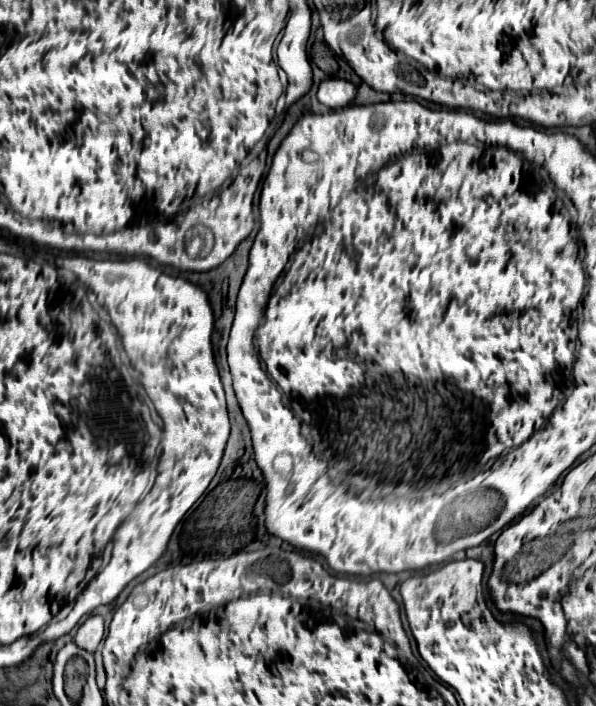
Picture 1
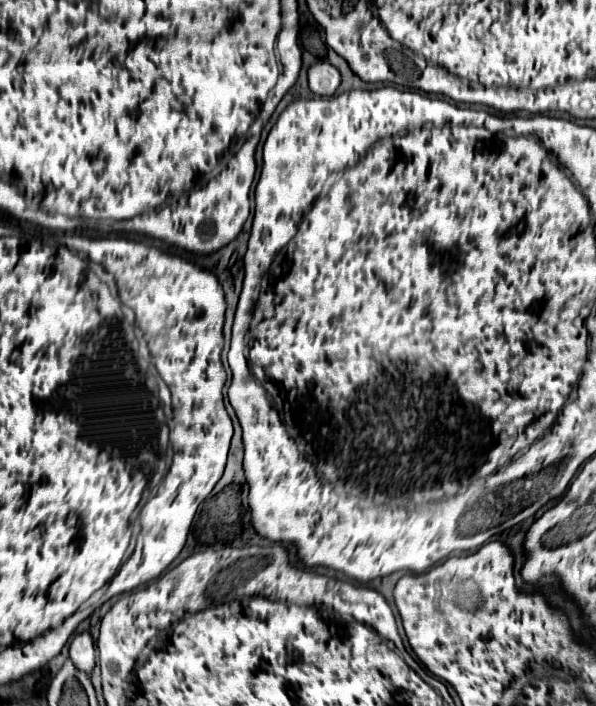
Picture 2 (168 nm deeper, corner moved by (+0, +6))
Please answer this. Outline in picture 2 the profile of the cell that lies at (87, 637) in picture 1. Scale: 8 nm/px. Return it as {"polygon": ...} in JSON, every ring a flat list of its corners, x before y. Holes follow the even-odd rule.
{"polygon":[[82,632,72,640,70,660,74,662,74,666,78,670,92,674,94,664,96,664,96,652,94,652,94,644,92,644,92,636,88,632]]}

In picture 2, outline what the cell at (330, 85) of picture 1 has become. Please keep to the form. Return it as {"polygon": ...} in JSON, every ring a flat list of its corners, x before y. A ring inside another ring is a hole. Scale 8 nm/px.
{"polygon":[[316,62,308,68,308,86,318,96,332,96,340,86,340,72,330,62]]}

